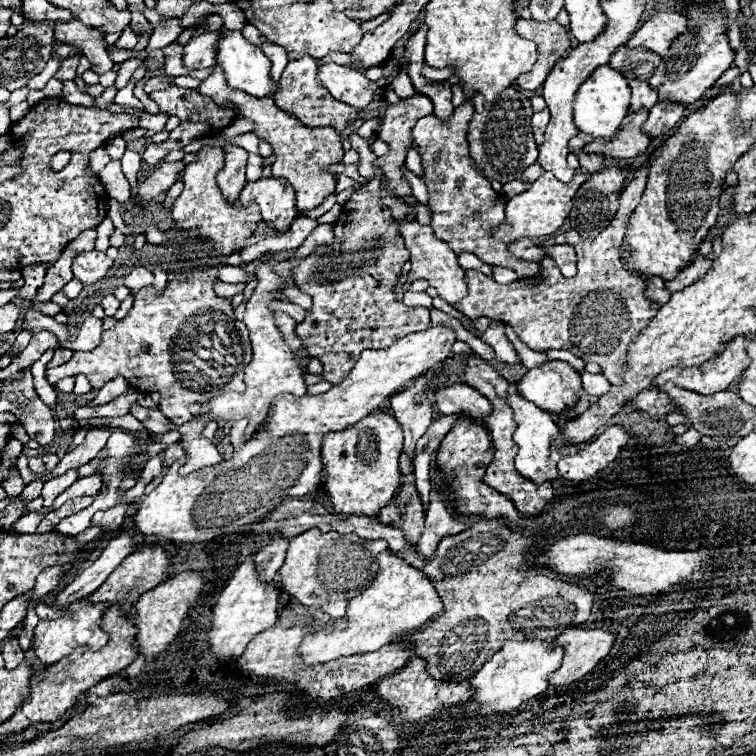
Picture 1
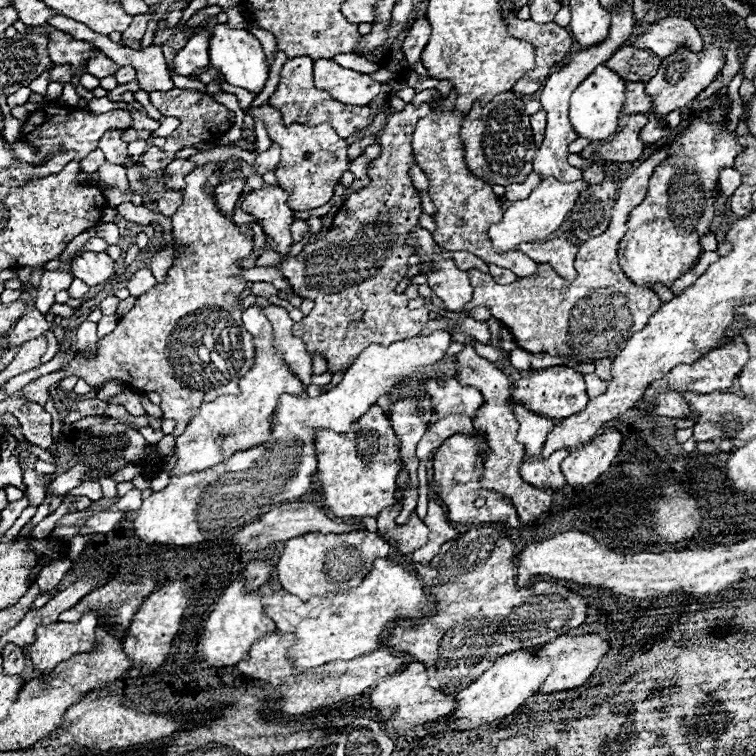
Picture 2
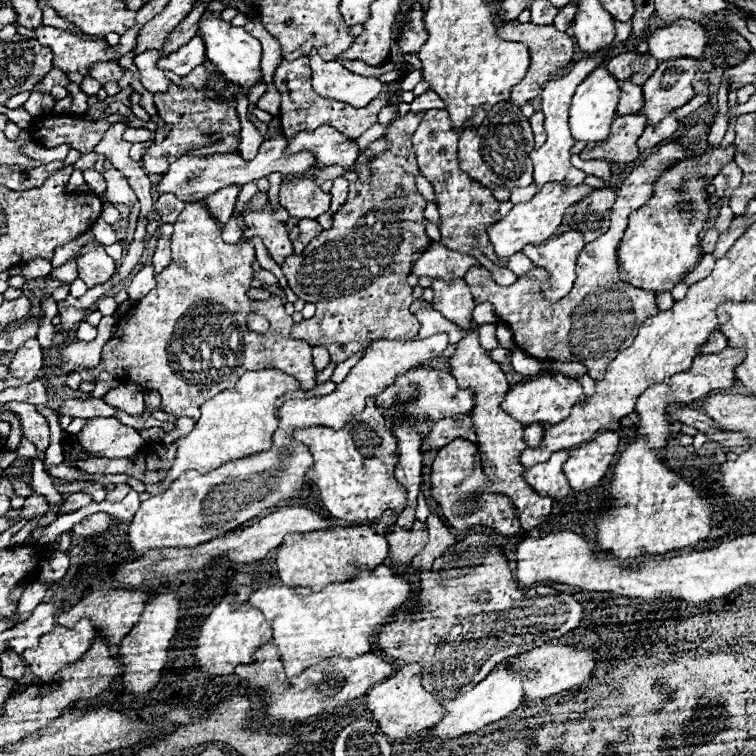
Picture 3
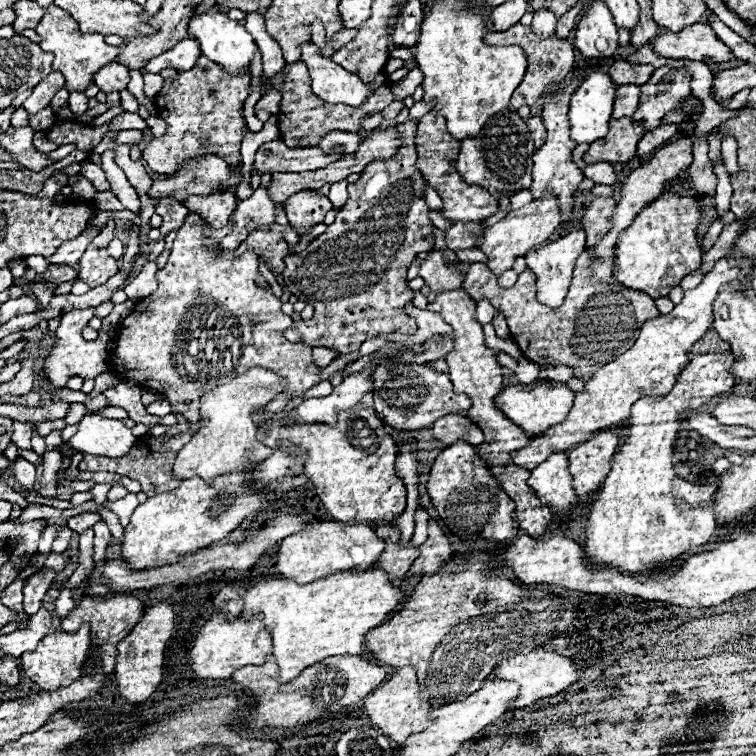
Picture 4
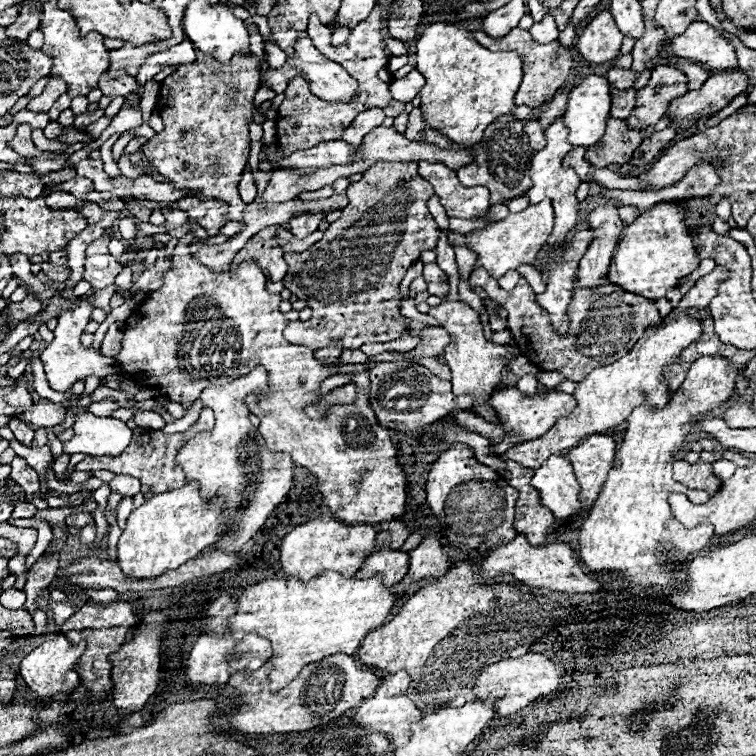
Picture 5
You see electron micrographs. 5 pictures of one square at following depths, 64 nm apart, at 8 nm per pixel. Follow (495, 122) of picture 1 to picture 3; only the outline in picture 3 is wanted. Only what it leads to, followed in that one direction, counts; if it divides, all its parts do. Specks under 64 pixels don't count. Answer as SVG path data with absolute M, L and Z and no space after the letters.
M506 100L502 104L494 104L492 108L486 110L486 118L478 126L466 126L460 132L460 148L458 148L458 158L460 158L460 168L480 182L486 188L496 188L496 186L506 186L506 188L516 188L516 186L528 186L532 182L532 160L530 152L534 150L534 136L536 136L536 148L540 148L546 140L544 132L544 114L536 112L530 122L526 116L522 116L520 106L514 102Z

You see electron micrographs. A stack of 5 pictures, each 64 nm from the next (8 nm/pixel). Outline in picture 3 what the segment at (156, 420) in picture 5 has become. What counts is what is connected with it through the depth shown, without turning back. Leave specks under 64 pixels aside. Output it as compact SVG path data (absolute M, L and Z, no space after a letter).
M120 384L118 388L112 388L104 396L104 402L128 412L130 416L142 416L146 410L144 390L140 386L132 386L132 384Z

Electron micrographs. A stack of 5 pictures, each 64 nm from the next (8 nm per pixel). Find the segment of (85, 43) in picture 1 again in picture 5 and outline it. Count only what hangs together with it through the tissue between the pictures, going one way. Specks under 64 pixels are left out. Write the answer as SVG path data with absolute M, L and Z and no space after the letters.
M104 72L100 76L98 88L102 90L104 96L110 96L110 98L126 96L136 90L136 80L134 80L134 76L128 76L128 74L120 74L118 78L112 78L108 72Z

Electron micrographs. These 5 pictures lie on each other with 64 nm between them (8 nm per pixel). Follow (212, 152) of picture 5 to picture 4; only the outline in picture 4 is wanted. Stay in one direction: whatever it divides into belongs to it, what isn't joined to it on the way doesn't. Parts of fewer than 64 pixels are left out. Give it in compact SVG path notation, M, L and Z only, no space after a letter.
M202 56L192 70L178 74L176 78L166 78L164 92L160 90L160 94L156 96L156 108L158 114L168 122L168 130L162 138L154 138L142 150L142 160L152 172L168 176L172 176L184 160L204 154L218 154L232 166L238 164L240 144L246 128L240 110L248 94L250 72L232 76L206 56Z

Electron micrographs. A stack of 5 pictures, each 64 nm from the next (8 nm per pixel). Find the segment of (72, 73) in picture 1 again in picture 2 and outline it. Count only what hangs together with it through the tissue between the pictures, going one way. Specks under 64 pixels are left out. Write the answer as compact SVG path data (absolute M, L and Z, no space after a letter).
M62 64L62 66L54 66L50 72L50 80L66 84L72 80L72 66L70 64Z

